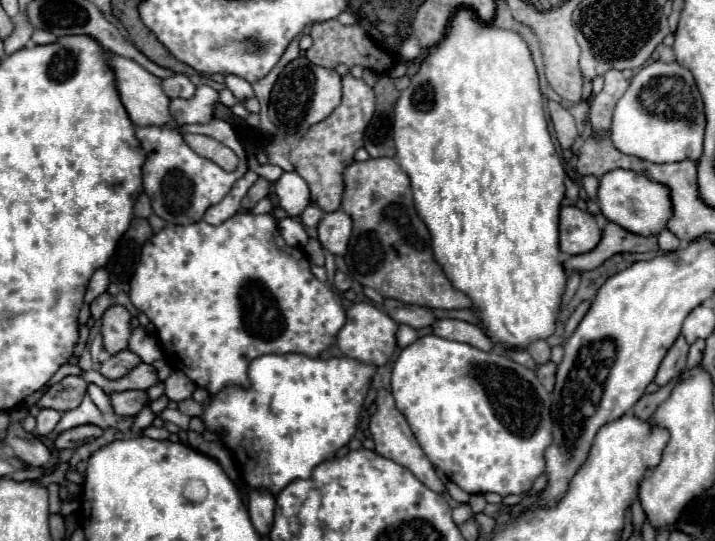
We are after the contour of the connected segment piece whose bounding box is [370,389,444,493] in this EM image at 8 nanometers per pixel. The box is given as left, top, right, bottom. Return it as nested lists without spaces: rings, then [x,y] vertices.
[[[378,391],[378,399],[376,399],[376,405],[378,405],[378,411],[372,415],[372,421],[370,421],[370,431],[372,431],[372,437],[374,437],[374,443],[376,443],[376,453],[386,457],[386,459],[392,459],[394,463],[410,469],[428,489],[434,489],[436,493],[444,493],[444,483],[438,479],[432,463],[428,461],[428,457],[424,455],[424,451],[420,449],[406,417],[398,411],[396,403],[394,403],[394,397],[390,391]]]

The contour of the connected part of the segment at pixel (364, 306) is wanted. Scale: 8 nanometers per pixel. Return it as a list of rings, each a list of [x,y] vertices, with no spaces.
[[[354,303],[346,311],[346,323],[336,335],[336,345],[346,357],[360,359],[364,363],[372,363],[380,367],[392,357],[396,349],[396,329],[398,323],[392,321],[384,311],[380,311],[372,303]]]

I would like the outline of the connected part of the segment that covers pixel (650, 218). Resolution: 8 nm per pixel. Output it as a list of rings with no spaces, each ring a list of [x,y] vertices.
[[[612,169],[600,177],[598,205],[606,219],[622,225],[624,229],[630,229],[632,233],[658,233],[670,219],[668,189],[656,181],[650,181],[646,175],[628,169]]]

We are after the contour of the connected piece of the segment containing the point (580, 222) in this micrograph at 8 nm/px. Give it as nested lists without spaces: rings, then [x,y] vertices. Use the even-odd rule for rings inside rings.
[[[578,207],[560,209],[560,249],[570,255],[592,251],[602,239],[602,227],[590,211]]]

